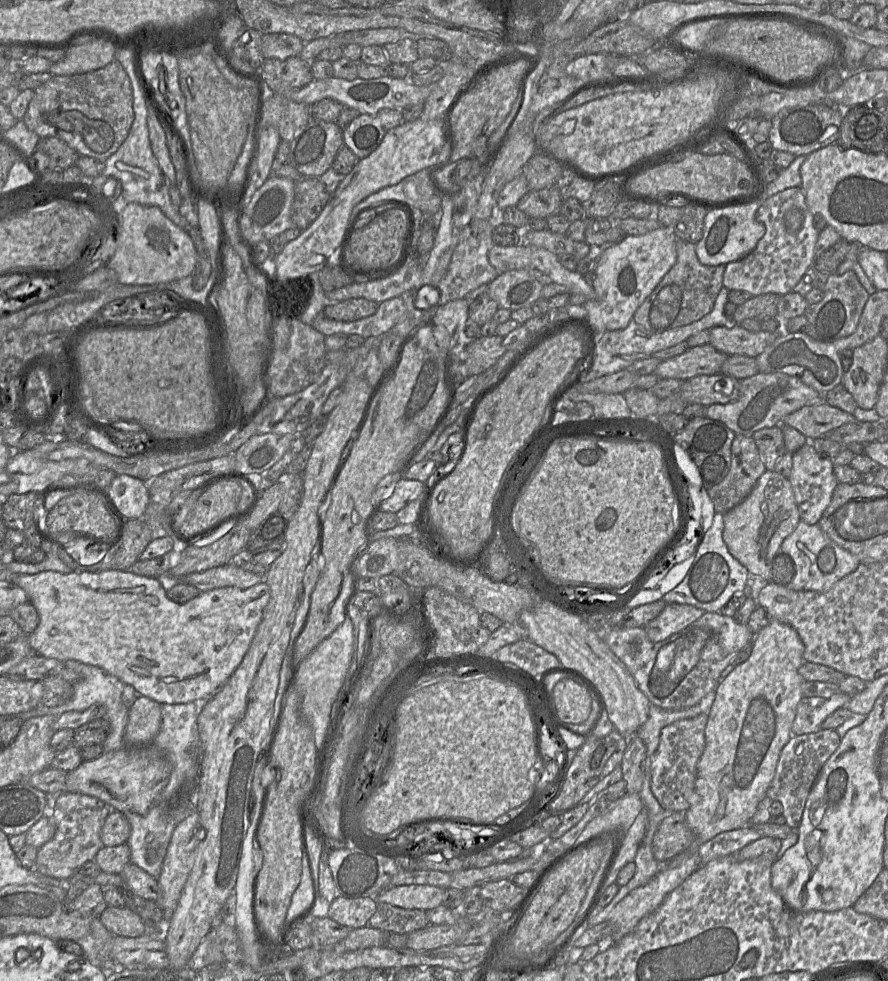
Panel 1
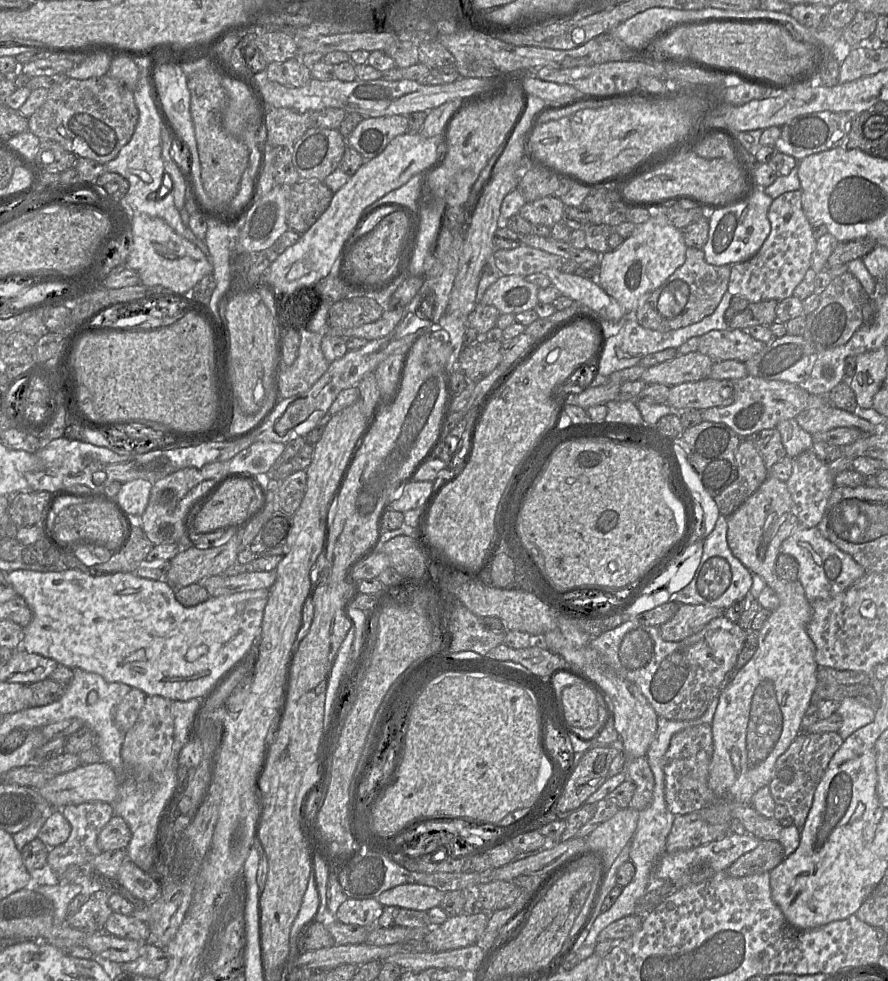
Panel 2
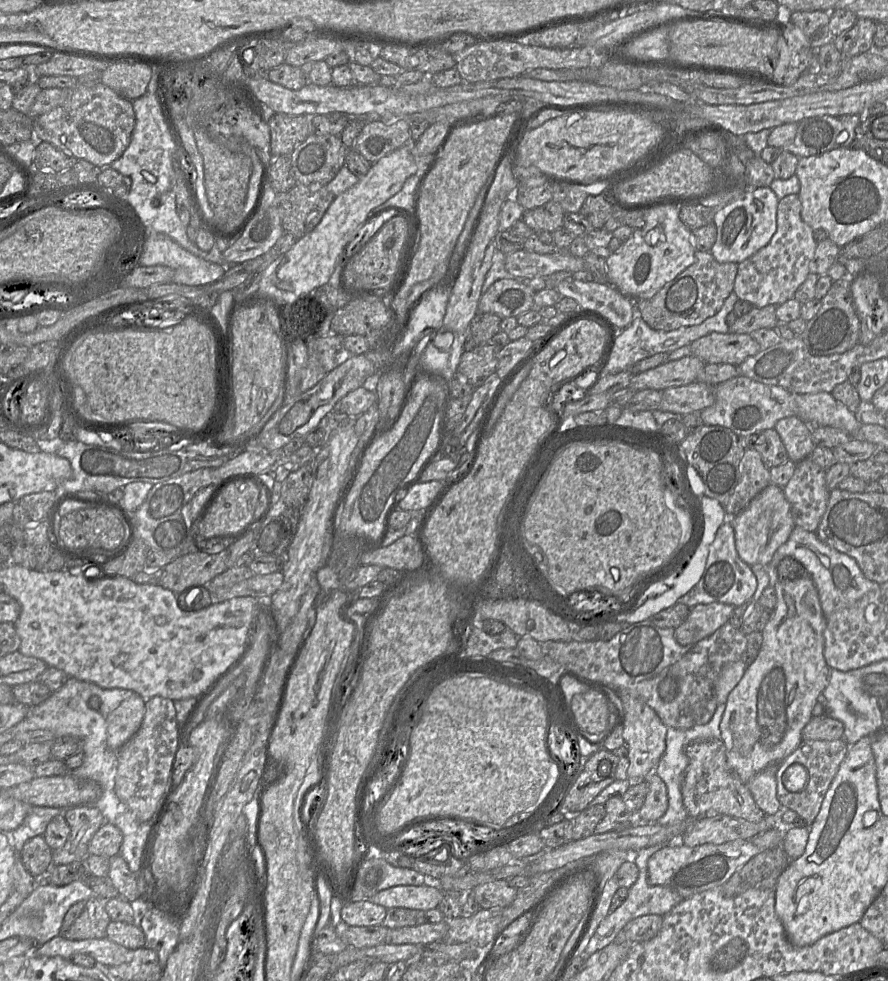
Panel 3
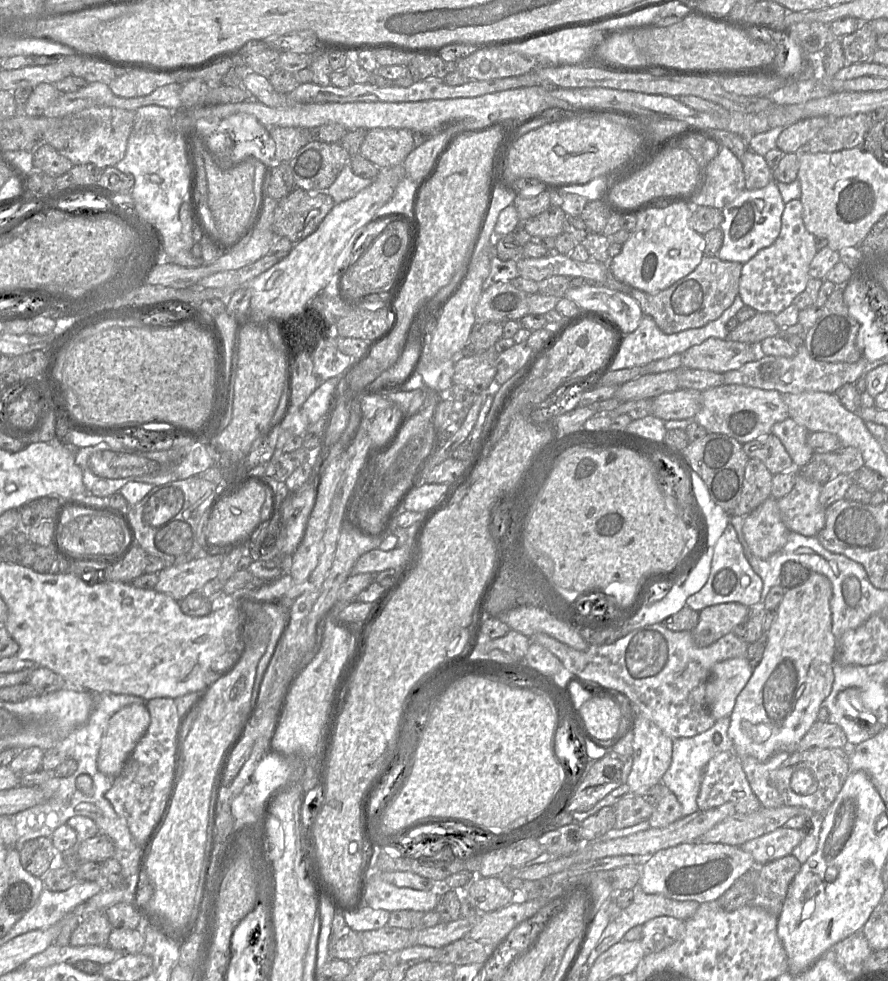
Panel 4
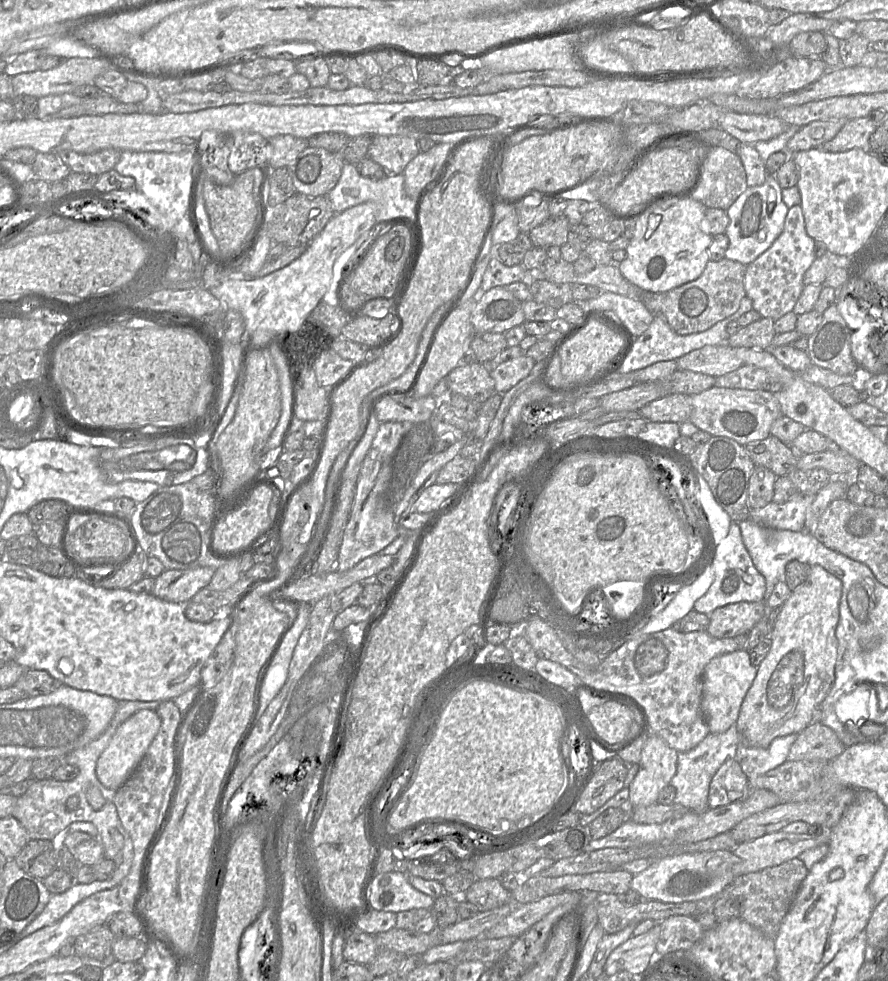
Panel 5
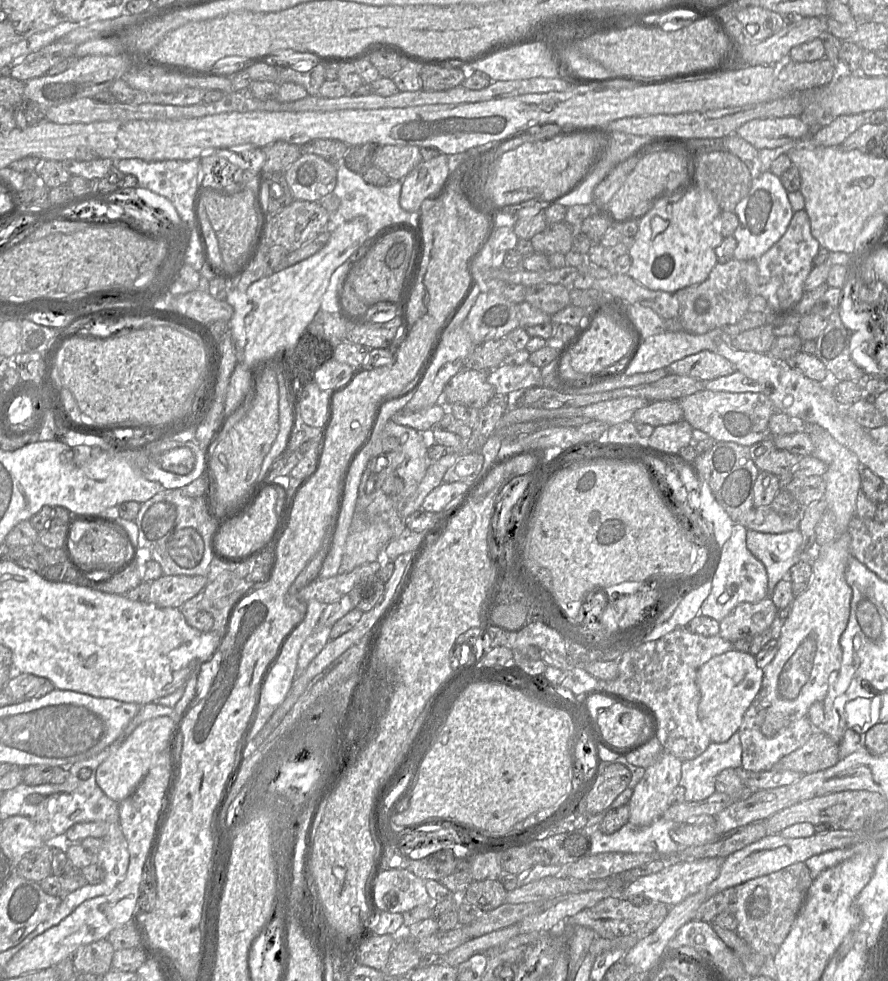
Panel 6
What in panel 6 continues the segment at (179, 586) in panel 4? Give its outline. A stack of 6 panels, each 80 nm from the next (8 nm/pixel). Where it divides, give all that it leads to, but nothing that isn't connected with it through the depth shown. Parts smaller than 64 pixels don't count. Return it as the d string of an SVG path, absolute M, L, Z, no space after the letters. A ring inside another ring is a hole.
M162 575L150 582L148 603L158 607L180 608L208 584L206 576Z

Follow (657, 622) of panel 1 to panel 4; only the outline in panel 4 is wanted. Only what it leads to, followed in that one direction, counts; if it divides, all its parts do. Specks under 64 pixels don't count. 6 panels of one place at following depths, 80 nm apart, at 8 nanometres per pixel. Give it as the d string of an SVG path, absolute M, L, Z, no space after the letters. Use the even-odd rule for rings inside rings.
M721 603L706 607L699 612L698 623L691 634L698 647L706 647L746 622L750 608L737 603Z

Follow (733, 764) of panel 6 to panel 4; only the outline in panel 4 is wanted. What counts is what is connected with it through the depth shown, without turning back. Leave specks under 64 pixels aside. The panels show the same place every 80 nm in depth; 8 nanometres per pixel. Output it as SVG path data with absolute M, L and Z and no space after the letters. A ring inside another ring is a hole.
M730 718L715 720L707 731L693 737L673 740L672 761L663 775L661 782L675 795L681 805L683 817L698 811L697 797L707 763L711 758L723 751L731 751L733 743L728 735Z

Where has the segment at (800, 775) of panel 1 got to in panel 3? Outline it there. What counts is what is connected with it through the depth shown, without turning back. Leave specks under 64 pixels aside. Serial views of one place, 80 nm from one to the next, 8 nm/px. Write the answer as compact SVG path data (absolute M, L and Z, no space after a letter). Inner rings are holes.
M842 739L826 740L806 740L801 741L797 748L785 759L778 763L775 779L777 798L782 808L795 811L800 819L800 823L810 826L818 815L823 799L837 774L841 762L848 751L848 744ZM800 764L807 770L808 780L805 787L799 792L789 792L782 782L783 773L793 765Z

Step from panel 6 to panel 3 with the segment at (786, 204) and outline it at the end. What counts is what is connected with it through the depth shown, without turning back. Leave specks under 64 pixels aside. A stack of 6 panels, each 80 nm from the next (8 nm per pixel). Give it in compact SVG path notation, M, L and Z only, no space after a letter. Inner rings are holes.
M745 185L745 189L738 194L737 199L716 209L713 218L717 237L710 253L719 263L741 263L766 246L777 229L779 199L770 187L747 188Z

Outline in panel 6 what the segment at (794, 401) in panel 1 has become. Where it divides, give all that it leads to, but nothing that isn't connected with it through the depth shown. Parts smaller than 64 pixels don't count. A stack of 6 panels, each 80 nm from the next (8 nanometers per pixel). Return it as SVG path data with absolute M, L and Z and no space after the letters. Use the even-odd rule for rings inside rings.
M704 389L678 400L687 421L715 441L734 442L750 447L770 437L769 419L775 406L766 393L731 393Z

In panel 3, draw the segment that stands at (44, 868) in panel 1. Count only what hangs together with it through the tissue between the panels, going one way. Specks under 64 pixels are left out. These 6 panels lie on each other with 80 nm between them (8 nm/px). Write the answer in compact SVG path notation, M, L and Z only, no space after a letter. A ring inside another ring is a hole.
M80 805L65 809L63 817L70 827L66 843L52 850L52 865L82 862L88 855L88 844L106 822L93 805Z

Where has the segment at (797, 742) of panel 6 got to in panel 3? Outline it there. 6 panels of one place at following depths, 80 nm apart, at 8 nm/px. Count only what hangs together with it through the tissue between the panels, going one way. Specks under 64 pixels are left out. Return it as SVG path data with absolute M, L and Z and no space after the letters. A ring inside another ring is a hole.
M778 764L767 767L747 783L756 805L765 815L775 815L782 808L776 790L777 766Z

